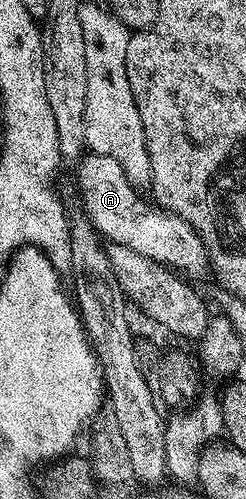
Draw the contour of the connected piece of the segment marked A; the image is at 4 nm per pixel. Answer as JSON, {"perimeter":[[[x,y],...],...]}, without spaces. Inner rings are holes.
{"perimeter":[[[86,152],[77,169],[77,189],[81,192],[81,205],[89,221],[106,242],[131,247],[147,259],[165,265],[186,279],[209,277],[209,256],[197,232],[174,213],[168,213],[152,200],[144,201],[142,194],[123,175],[123,167],[107,155]]]}

